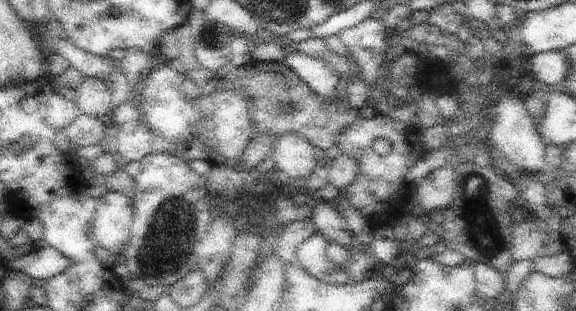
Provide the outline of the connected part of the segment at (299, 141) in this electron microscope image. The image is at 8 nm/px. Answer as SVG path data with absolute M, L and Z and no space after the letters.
M298 134L278 137L271 159L280 171L292 178L310 178L318 163L314 146L304 136Z

